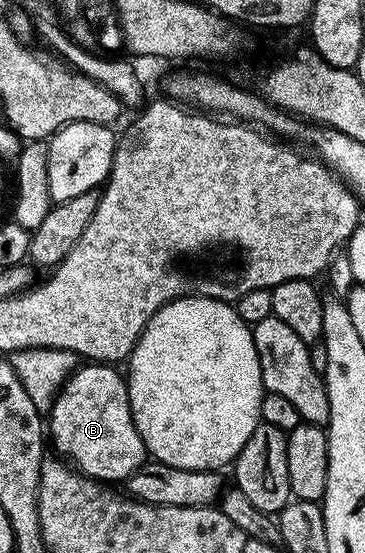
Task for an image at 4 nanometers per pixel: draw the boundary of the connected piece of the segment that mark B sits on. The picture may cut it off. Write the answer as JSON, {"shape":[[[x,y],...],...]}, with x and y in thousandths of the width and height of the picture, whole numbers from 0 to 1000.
{"shape":[[[244,655],[214,664],[178,689],[145,722],[142,738],[129,745],[129,781],[140,790],[140,810],[159,826],[175,828],[211,852],[255,868],[312,872],[351,870],[353,863],[400,837],[397,801],[364,761],[353,732],[353,696],[345,682],[318,673],[318,664],[288,655]]]}

